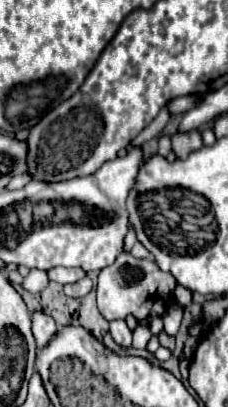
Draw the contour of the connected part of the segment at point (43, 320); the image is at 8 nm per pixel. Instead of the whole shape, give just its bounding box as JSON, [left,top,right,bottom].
[32,313,58,349]

